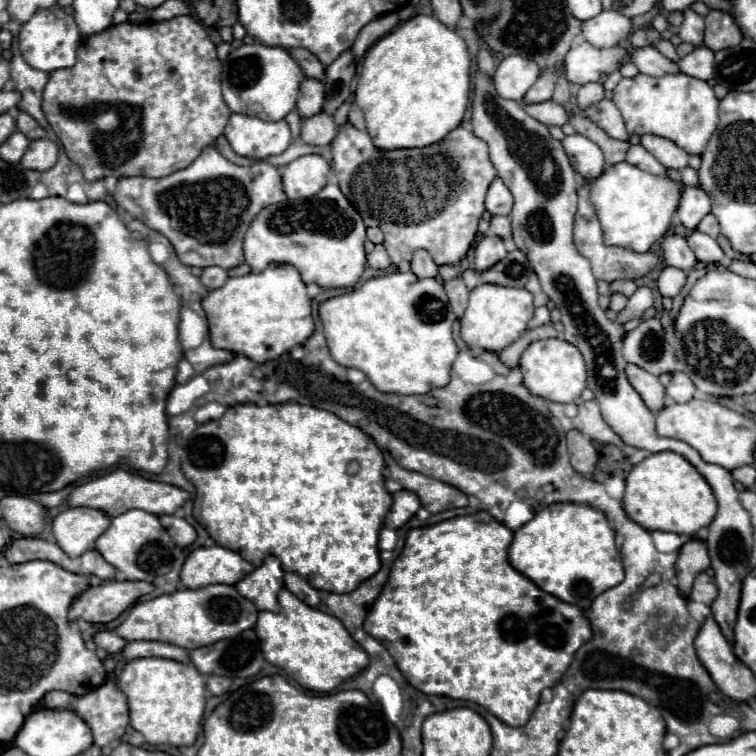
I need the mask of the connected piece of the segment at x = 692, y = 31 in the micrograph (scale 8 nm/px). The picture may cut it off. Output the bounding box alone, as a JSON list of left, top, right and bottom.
[678,7,704,47]

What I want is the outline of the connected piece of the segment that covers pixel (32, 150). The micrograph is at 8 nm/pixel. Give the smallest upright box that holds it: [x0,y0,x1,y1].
[20,139,58,171]

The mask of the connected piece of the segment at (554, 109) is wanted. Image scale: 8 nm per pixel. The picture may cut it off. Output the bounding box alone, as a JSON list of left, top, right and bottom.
[524,99,568,127]

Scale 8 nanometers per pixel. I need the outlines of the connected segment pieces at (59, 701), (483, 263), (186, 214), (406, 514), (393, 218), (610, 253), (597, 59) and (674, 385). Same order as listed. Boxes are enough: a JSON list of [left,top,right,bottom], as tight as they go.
[[44,681,130,747],[476,237,506,273],[114,145,286,269],[384,489,420,529],[330,121,496,265],[574,179,662,281],[564,41,628,85],[666,373,696,403]]

